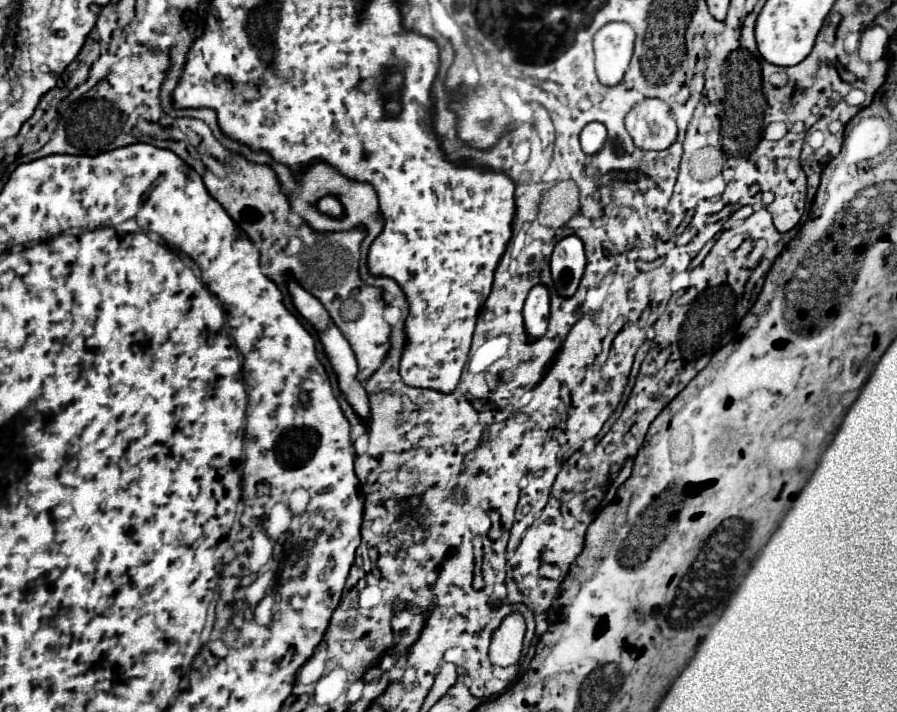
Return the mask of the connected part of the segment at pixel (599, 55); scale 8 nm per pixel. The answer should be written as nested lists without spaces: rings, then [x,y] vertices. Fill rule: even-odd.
[[[608,23],[594,37],[596,73],[602,85],[618,85],[634,53],[634,29],[628,23]]]

